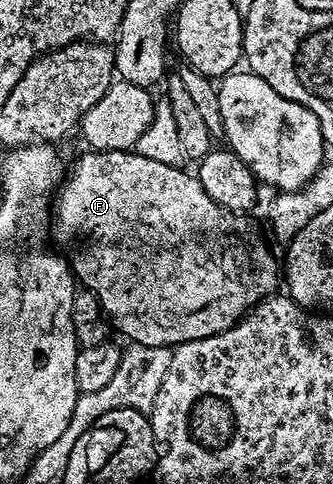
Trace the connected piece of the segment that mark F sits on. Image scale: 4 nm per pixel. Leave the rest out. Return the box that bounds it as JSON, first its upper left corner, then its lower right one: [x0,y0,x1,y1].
[53,149,244,347]

